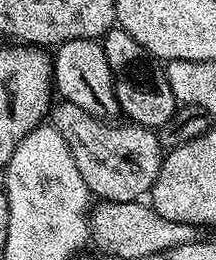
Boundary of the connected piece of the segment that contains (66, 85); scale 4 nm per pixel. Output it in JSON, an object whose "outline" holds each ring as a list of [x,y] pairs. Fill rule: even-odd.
{"outline":[[[76,39],[58,43],[52,52],[53,86],[56,94],[71,105],[79,105],[91,117],[113,121],[121,115],[121,106],[115,97],[115,81],[111,65],[107,65],[107,53],[95,39]],[[116,117],[116,118],[115,118]]]}

